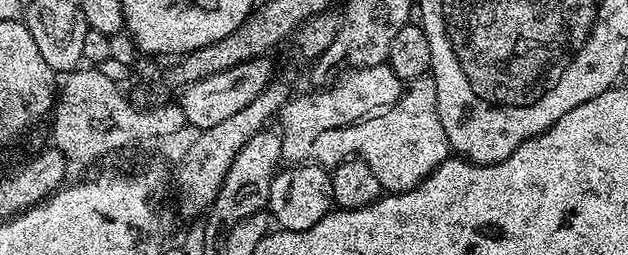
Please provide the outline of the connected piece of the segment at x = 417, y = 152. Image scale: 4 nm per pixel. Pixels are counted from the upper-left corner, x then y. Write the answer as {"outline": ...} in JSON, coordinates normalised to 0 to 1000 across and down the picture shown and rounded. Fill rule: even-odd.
{"outline":[[[613,251],[584,259],[575,275],[556,271],[533,318],[514,345],[498,349],[498,369],[473,365],[444,431],[446,616],[454,639],[533,659],[543,635],[575,620],[589,675],[602,690],[607,749],[639,761],[642,745],[659,737],[678,706],[678,690],[689,682],[715,620],[710,502],[704,502],[704,471],[697,455],[697,376],[686,302],[642,310]]]}

